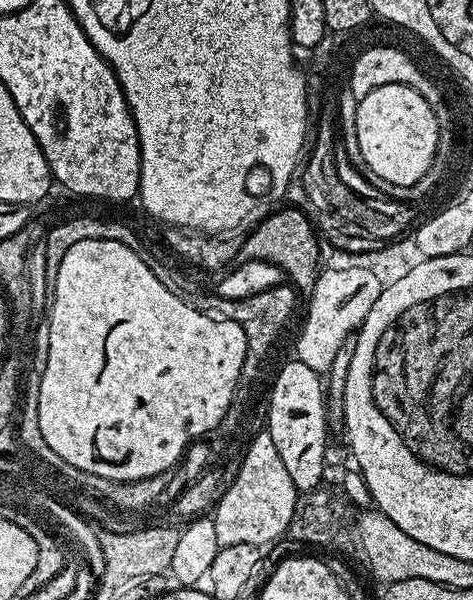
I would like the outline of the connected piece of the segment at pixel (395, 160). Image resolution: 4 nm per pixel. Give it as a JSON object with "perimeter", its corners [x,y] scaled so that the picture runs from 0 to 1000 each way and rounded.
{"perimeter":[[[808,140],[808,147],[791,147],[791,153],[782,153],[774,162],[753,170],[753,212],[757,213],[757,242],[765,247],[767,265],[774,267],[780,280],[801,300],[820,300],[833,308],[875,308],[879,302],[890,300],[901,292],[903,283],[911,277],[922,257],[922,243],[928,238],[928,210],[926,200],[920,198],[918,187],[905,185],[905,178],[890,170],[888,163],[873,157],[871,152],[858,148],[850,140]]]}

